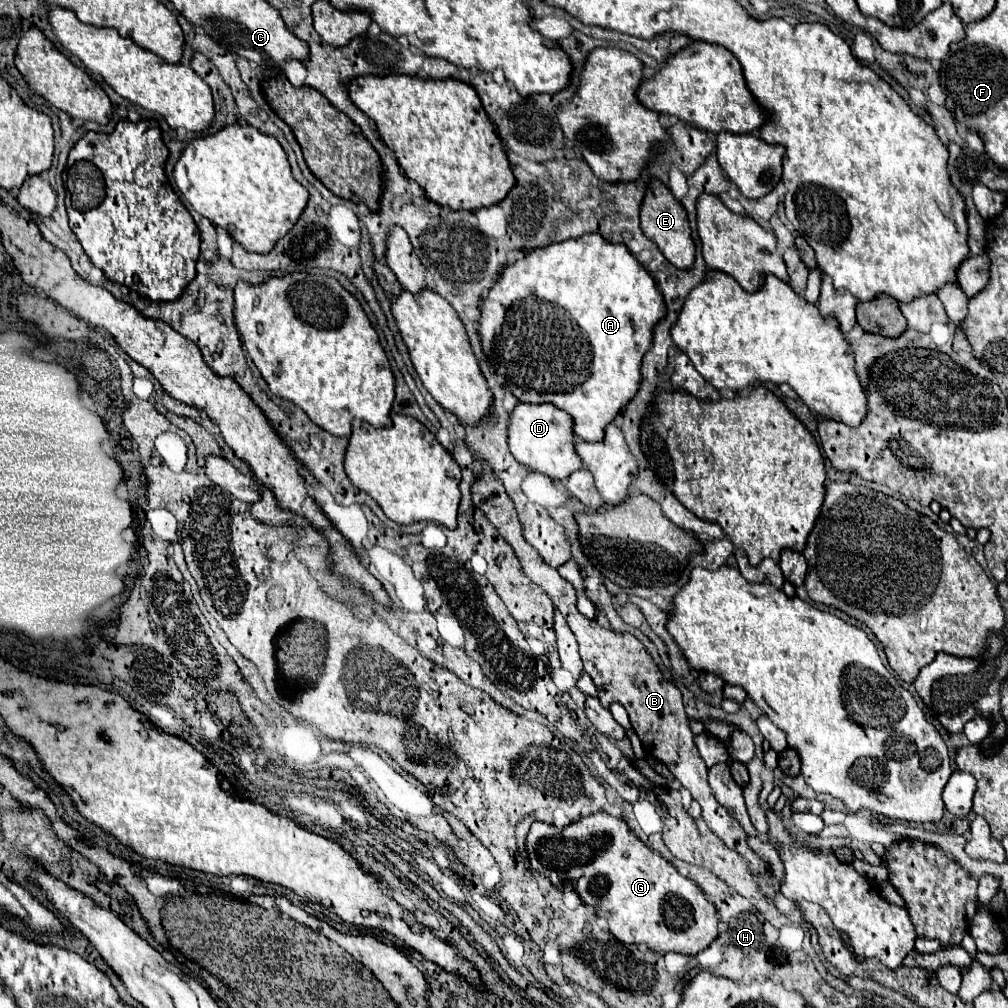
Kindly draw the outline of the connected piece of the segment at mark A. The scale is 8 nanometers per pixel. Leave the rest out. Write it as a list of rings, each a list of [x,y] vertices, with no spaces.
[[[584,234],[580,238],[572,238],[560,244],[548,244],[544,248],[536,248],[536,250],[528,250],[526,256],[522,260],[516,260],[514,264],[508,264],[496,284],[490,288],[488,296],[482,302],[482,314],[480,314],[480,328],[478,334],[482,338],[482,350],[486,354],[486,360],[498,368],[498,372],[502,370],[516,370],[514,378],[504,378],[504,386],[506,390],[510,390],[520,402],[552,402],[556,408],[568,412],[574,420],[572,432],[578,440],[584,442],[600,442],[604,438],[604,426],[610,424],[614,420],[614,416],[628,404],[628,400],[636,394],[638,384],[640,384],[640,362],[642,356],[646,354],[646,350],[650,348],[652,342],[652,328],[654,324],[666,314],[666,306],[662,300],[662,294],[656,288],[656,282],[652,280],[652,276],[644,270],[644,266],[628,252],[628,248],[624,244],[612,244],[608,240],[604,240],[600,234]]]

